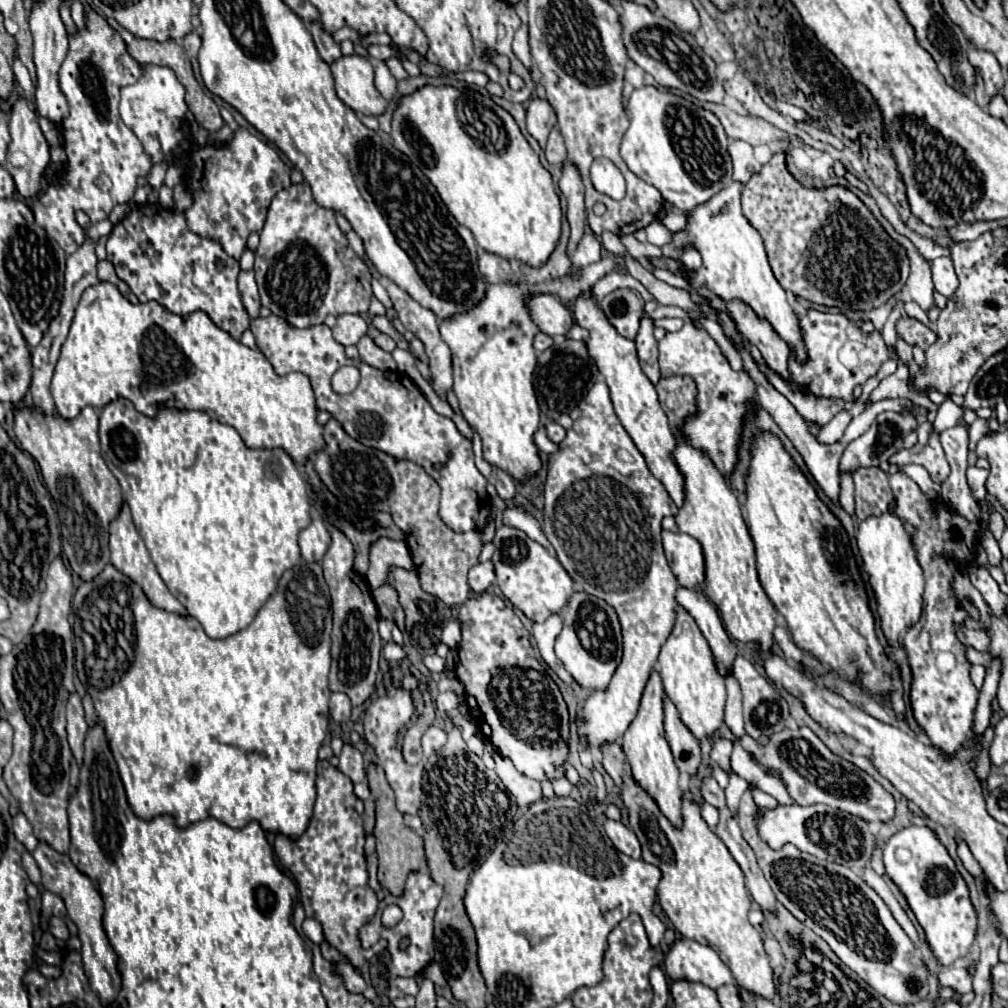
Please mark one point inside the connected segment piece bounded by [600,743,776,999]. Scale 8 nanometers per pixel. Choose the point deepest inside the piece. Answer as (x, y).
(702, 890)

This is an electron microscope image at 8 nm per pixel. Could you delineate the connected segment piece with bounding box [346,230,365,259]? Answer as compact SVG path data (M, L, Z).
M354 230L349 231L346 234L350 247L354 250L354 252L361 258L365 257L365 250L363 246L363 242L361 238L357 235Z

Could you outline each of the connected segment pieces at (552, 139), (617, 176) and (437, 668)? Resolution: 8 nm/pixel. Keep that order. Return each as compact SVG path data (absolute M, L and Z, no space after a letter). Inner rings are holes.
M556 127L550 133L548 143L546 143L546 159L548 159L550 165L560 167L560 169L566 165L566 147L564 147L562 135L560 135L560 131Z
M606 157L594 159L594 163L590 167L590 179L598 193L604 193L612 199L622 199L626 195L626 183L624 183L622 173Z
M427 655L423 659L423 664L431 672L441 673L445 668L445 659L438 655Z

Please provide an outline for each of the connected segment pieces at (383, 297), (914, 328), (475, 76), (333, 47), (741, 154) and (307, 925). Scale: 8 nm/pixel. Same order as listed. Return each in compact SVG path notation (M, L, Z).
M376 278L372 279L372 291L374 296L388 309L394 308L386 290L381 286Z
M900 319L896 329L898 329L898 335L904 337L904 341L908 341L910 345L916 343L922 349L930 347L930 343L934 343L934 339L936 339L934 331L916 319Z
M469 71L468 73L452 73L452 77L460 79L460 81L466 82L468 85L476 85L479 87L485 87L489 82L489 78L482 72Z
M310 21L308 29L310 29L312 37L314 37L314 43L316 43L316 49L318 49L320 57L322 57L326 63L332 63L334 59L338 59L338 55L342 55L342 53L340 53L340 45L332 39L332 35L330 35L328 31L322 29L320 21Z
M730 141L730 157L734 163L734 181L746 183L754 173L760 171L760 163L754 159L752 153L752 145L744 143L744 141Z
M306 919L304 921L304 925L302 925L302 929L304 929L304 933L310 937L310 941L312 943L322 943L324 941L324 935L322 935L322 927L320 927L320 923L316 921L316 919Z

